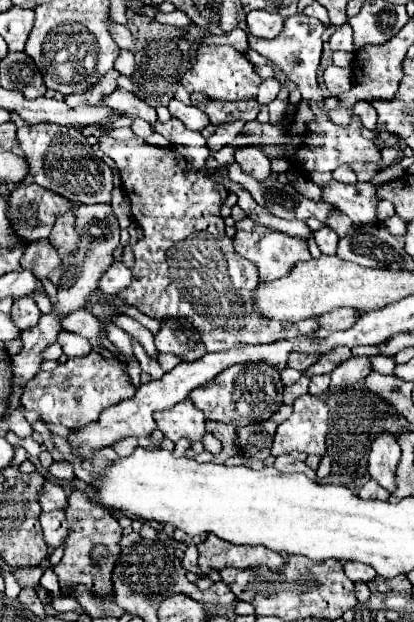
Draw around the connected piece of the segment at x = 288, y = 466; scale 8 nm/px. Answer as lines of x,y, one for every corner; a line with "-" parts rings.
279,456
279,458
275,460
275,468
281,470
281,472
303,472
303,474
307,474
311,480
317,480
315,470
311,470
305,462
295,460
293,456

